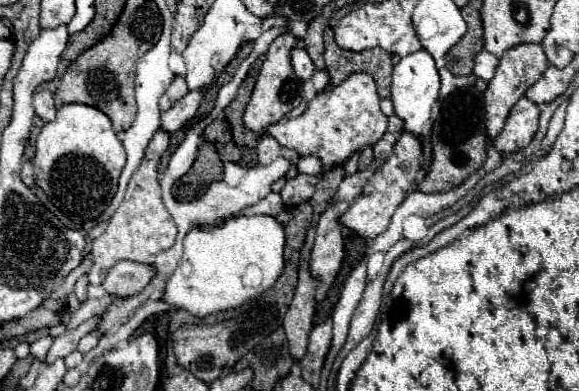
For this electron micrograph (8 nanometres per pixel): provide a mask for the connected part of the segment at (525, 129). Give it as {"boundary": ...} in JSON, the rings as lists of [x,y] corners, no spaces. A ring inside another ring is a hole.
{"boundary":[[[522,97],[510,109],[506,125],[504,125],[502,133],[492,141],[492,145],[504,155],[526,147],[538,129],[538,115],[540,113],[538,113],[536,103]]]}

